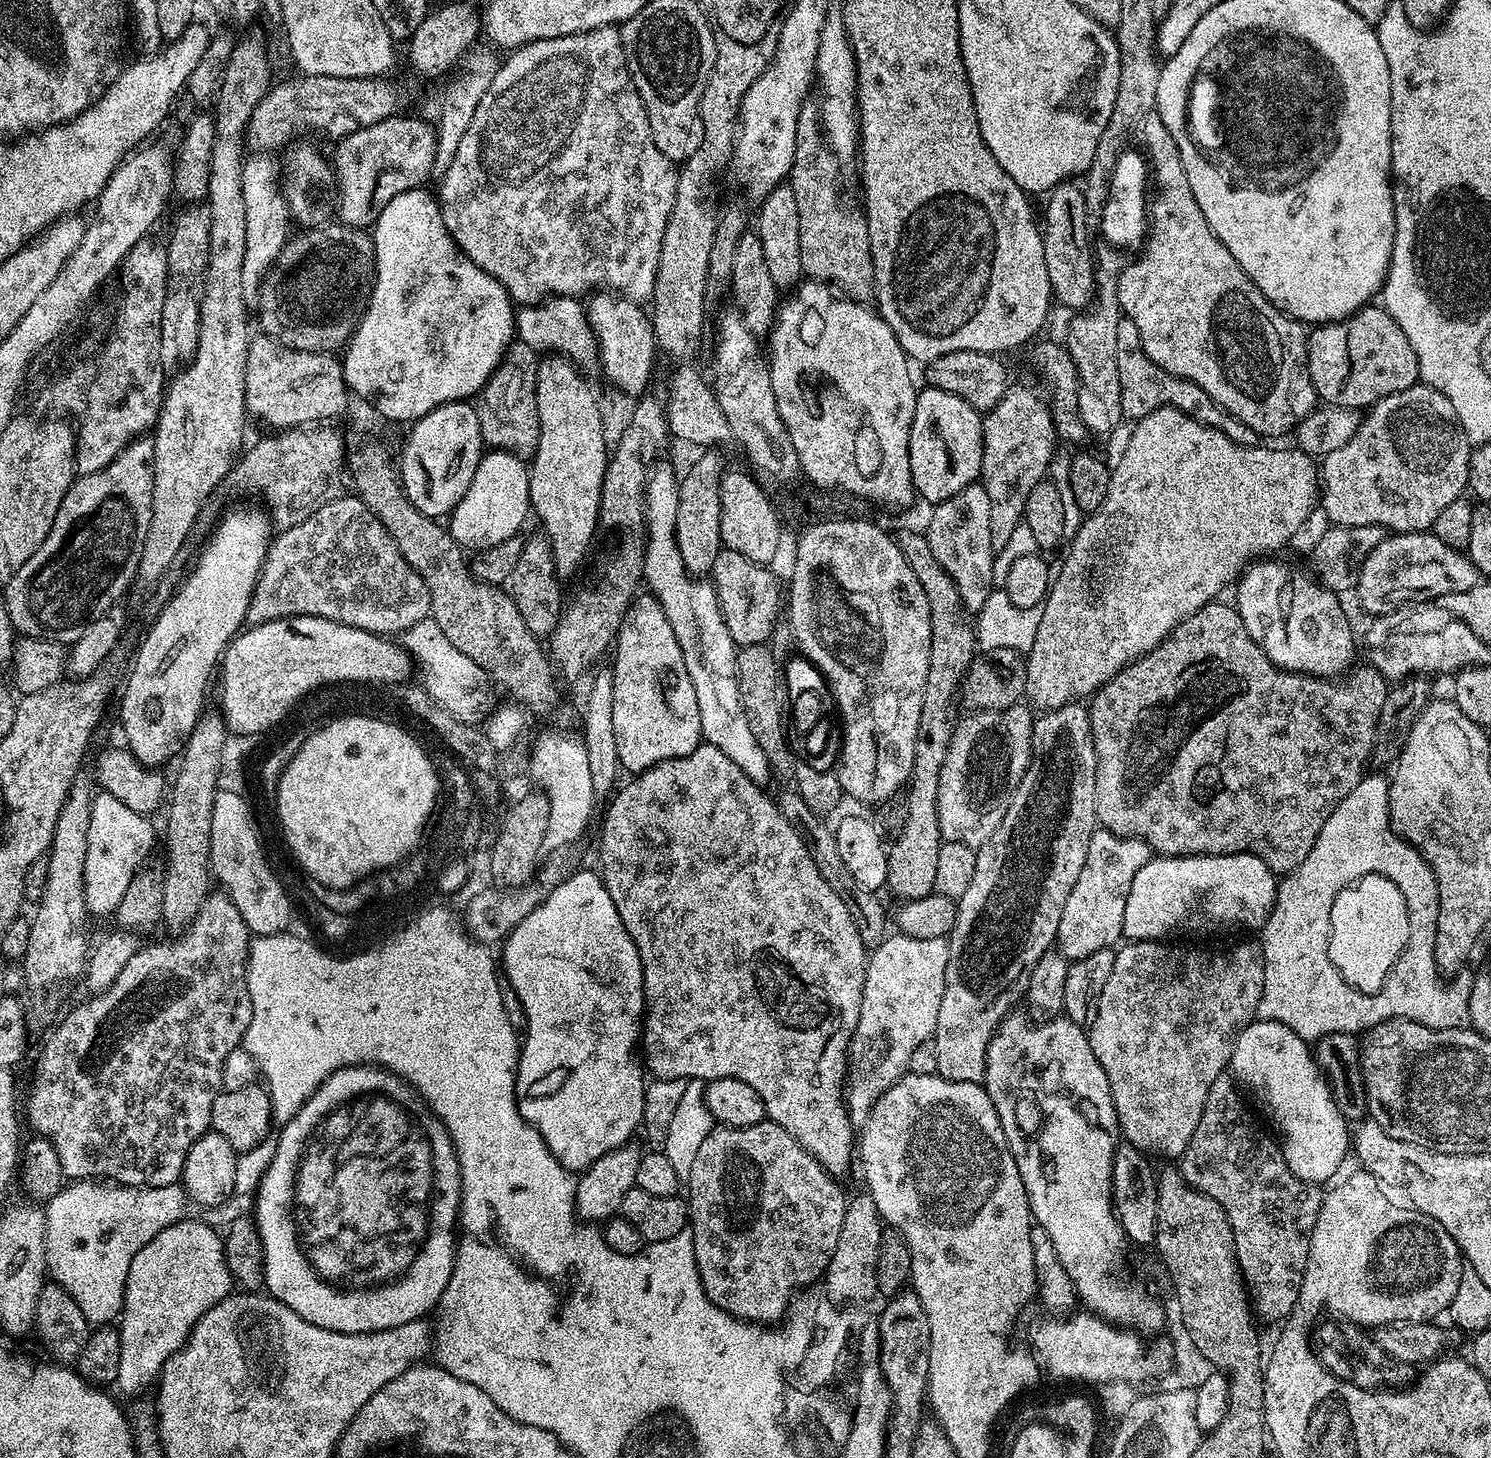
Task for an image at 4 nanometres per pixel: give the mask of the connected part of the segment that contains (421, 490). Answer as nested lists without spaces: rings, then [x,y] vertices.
[[[468,402],[443,404],[422,419],[411,425],[408,437],[404,440],[404,449],[398,458],[398,475],[400,487],[404,489],[404,497],[424,516],[444,518],[452,513],[458,502],[466,494],[470,482],[474,478],[474,470],[478,470],[478,462],[486,451],[482,438],[482,430],[478,426],[478,414],[475,407]]]

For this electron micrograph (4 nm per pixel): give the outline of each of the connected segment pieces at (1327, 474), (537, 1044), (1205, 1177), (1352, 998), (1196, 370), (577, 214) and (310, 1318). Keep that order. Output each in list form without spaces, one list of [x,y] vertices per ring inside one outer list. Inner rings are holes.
[[[1417,382],[1414,387],[1402,390],[1398,394],[1390,394],[1386,398],[1382,398],[1378,403],[1372,405],[1371,408],[1367,409],[1366,415],[1361,419],[1358,430],[1354,434],[1354,438],[1350,438],[1350,442],[1346,442],[1346,446],[1338,446],[1338,450],[1334,450],[1329,456],[1323,457],[1322,463],[1319,465],[1318,472],[1322,477],[1322,512],[1329,516],[1333,525],[1341,524],[1342,526],[1378,526],[1379,528],[1387,530],[1389,533],[1399,532],[1426,532],[1429,531],[1434,522],[1434,518],[1438,518],[1438,514],[1442,514],[1445,506],[1450,506],[1450,502],[1461,499],[1465,495],[1466,489],[1468,488],[1468,467],[1470,466],[1470,458],[1472,457],[1473,445],[1470,443],[1468,436],[1464,433],[1464,427],[1462,422],[1458,422],[1458,414],[1454,414],[1454,406],[1450,406],[1450,398],[1446,398],[1446,394],[1442,394],[1438,390],[1428,387],[1423,382]]]
[[[587,870],[574,872],[571,876],[566,877],[544,899],[543,904],[539,904],[534,911],[526,914],[526,918],[522,918],[522,922],[518,922],[518,926],[512,929],[512,933],[503,941],[503,948],[502,976],[507,987],[508,984],[512,987],[509,988],[511,995],[516,996],[526,1018],[526,1026],[523,1029],[520,1045],[520,1060],[516,1063],[516,1105],[520,1116],[525,1124],[530,1124],[540,1131],[546,1146],[563,1168],[569,1170],[588,1169],[596,1159],[627,1145],[632,1140],[630,1138],[635,1134],[636,1128],[638,1132],[642,1124],[646,1072],[638,1059],[638,1041],[642,1036],[644,1018],[644,979],[642,978],[640,951],[634,946],[626,926],[622,926],[622,918],[599,875],[595,871],[587,872]]]
[[[1231,1075],[1214,1078],[1210,1094],[1206,1094],[1206,1106],[1202,1106],[1202,1118],[1198,1118],[1198,1127],[1194,1129],[1194,1138],[1190,1138],[1190,1146],[1186,1146],[1184,1153],[1178,1157],[1178,1167],[1182,1178],[1186,1178],[1190,1186],[1214,1198],[1214,1202],[1226,1210],[1226,1218],[1230,1218],[1230,1226],[1234,1230],[1236,1260],[1240,1263],[1244,1283],[1250,1289],[1255,1315],[1259,1319],[1261,1316],[1264,1320],[1283,1321],[1291,1317],[1295,1313],[1292,1311],[1300,1304],[1302,1278],[1306,1274],[1310,1238],[1314,1222],[1318,1222],[1322,1192],[1317,1185],[1299,1180],[1290,1166],[1286,1166],[1286,1158],[1279,1143],[1273,1137],[1272,1141],[1256,1125],[1255,1118],[1244,1105],[1245,1097],[1242,1092],[1240,1097],[1239,1091],[1241,1089]]]
[[[1366,774],[1358,782],[1358,786],[1354,786],[1354,790],[1350,790],[1350,794],[1346,794],[1346,798],[1342,798],[1342,802],[1330,814],[1330,818],[1326,818],[1326,826],[1322,826],[1322,830],[1318,834],[1318,838],[1314,842],[1314,846],[1310,850],[1310,854],[1306,854],[1306,858],[1292,872],[1287,873],[1277,883],[1276,901],[1268,915],[1268,921],[1265,922],[1262,931],[1258,936],[1258,943],[1264,949],[1264,985],[1262,986],[1262,998],[1258,1002],[1257,1017],[1270,1022],[1278,1022],[1282,1026],[1290,1026],[1294,1030],[1294,1034],[1298,1034],[1301,1038],[1309,1042],[1321,1040],[1326,1034],[1334,1034],[1335,1032],[1351,1032],[1353,1034],[1363,1033],[1365,1030],[1375,1028],[1378,1024],[1385,1024],[1387,1020],[1409,1020],[1410,1022],[1418,1022],[1427,1028],[1437,1028],[1438,1030],[1446,1030],[1447,1028],[1463,1028],[1468,1024],[1468,1015],[1470,1014],[1470,990],[1472,989],[1473,977],[1471,975],[1456,974],[1451,977],[1452,980],[1447,984],[1446,981],[1440,980],[1442,973],[1440,967],[1436,964],[1434,958],[1434,938],[1436,937],[1436,927],[1438,926],[1438,906],[1440,899],[1438,898],[1438,886],[1434,874],[1430,870],[1430,866],[1422,858],[1420,851],[1408,844],[1394,829],[1392,829],[1392,819],[1390,818],[1390,810],[1388,809],[1388,785],[1389,781],[1384,780],[1380,776],[1372,776]],[[1366,875],[1382,875],[1388,878],[1390,882],[1394,882],[1398,890],[1402,892],[1405,899],[1406,910],[1409,914],[1409,940],[1406,949],[1404,949],[1403,959],[1408,960],[1408,968],[1397,966],[1389,973],[1387,980],[1376,993],[1359,992],[1350,982],[1344,980],[1342,974],[1335,968],[1334,963],[1330,960],[1330,946],[1328,939],[1331,934],[1331,907],[1339,892],[1343,888],[1350,887],[1363,876]]]
[[[1156,111],[1149,113],[1142,122],[1138,131],[1139,138],[1144,143],[1145,149],[1143,148],[1143,151],[1146,153],[1146,160],[1150,165],[1150,180],[1154,188],[1156,184],[1156,197],[1153,195],[1150,200],[1150,227],[1147,229],[1146,243],[1142,248],[1144,253],[1136,261],[1133,259],[1128,262],[1118,278],[1118,302],[1121,313],[1127,320],[1134,322],[1134,326],[1138,326],[1140,345],[1146,358],[1150,358],[1150,362],[1162,366],[1162,370],[1166,370],[1178,378],[1186,378],[1190,382],[1202,386],[1202,390],[1206,390],[1206,394],[1210,394],[1210,398],[1215,404],[1222,406],[1230,414],[1234,414],[1234,418],[1246,422],[1246,426],[1250,426],[1256,431],[1257,437],[1284,436],[1287,432],[1289,435],[1318,407],[1318,397],[1308,369],[1308,332],[1305,325],[1277,310],[1265,298],[1262,290],[1258,290],[1258,286],[1254,286],[1254,282],[1244,273],[1242,266],[1238,266],[1234,254],[1230,254],[1230,250],[1226,250],[1226,246],[1216,237],[1214,230],[1210,230],[1198,202],[1194,202],[1194,190],[1190,190],[1190,182],[1186,179],[1186,170],[1182,166],[1178,142],[1174,142],[1174,134],[1170,134],[1170,130],[1166,130],[1166,122],[1162,122],[1162,118]]]
[[[609,26],[607,28],[595,28],[589,32],[580,32],[576,36],[535,40],[529,44],[523,44],[523,46],[515,49],[509,56],[512,57],[510,57],[505,64],[501,63],[499,67],[497,67],[496,73],[492,75],[492,79],[488,81],[488,88],[482,94],[482,98],[474,110],[474,118],[470,122],[466,134],[462,134],[462,142],[458,142],[458,150],[454,154],[454,162],[450,162],[450,170],[446,170],[446,174],[439,177],[438,180],[438,184],[440,184],[438,203],[440,205],[440,213],[442,214],[442,222],[448,228],[448,231],[452,233],[452,241],[457,244],[457,246],[460,247],[460,251],[471,258],[479,268],[486,270],[486,274],[490,274],[498,282],[502,282],[502,286],[506,289],[509,296],[520,306],[538,304],[541,300],[549,296],[571,296],[573,298],[580,298],[585,294],[595,293],[597,290],[614,292],[625,296],[628,300],[637,302],[647,301],[654,290],[654,282],[658,274],[658,262],[662,254],[662,238],[666,234],[666,222],[674,210],[674,198],[678,190],[678,168],[670,158],[666,158],[660,153],[658,146],[654,146],[654,138],[650,134],[650,118],[646,118],[646,106],[642,102],[638,90],[633,88],[632,75],[630,75],[624,63],[624,47],[620,41],[619,27]]]
[[[355,1064],[353,1068],[340,1068],[324,1079],[318,1090],[314,1090],[314,1094],[300,1107],[298,1114],[283,1121],[281,1128],[284,1129],[280,1137],[274,1140],[276,1152],[254,1197],[254,1219],[264,1251],[264,1288],[267,1295],[290,1306],[290,1310],[306,1318],[306,1322],[314,1322],[314,1326],[335,1332],[381,1332],[427,1317],[427,1312],[439,1305],[440,1295],[450,1282],[458,1243],[456,1231],[460,1207],[460,1167],[452,1139],[443,1122],[428,1109],[416,1089],[402,1077],[379,1066]]]

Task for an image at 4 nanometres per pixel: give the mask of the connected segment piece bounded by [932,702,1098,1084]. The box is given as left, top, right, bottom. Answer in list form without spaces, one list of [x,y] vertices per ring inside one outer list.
[[[1083,703],[1063,704],[1060,708],[1045,711],[1035,717],[1032,725],[1032,757],[1024,772],[1022,782],[1010,802],[1010,810],[1006,810],[1006,818],[1002,818],[1002,826],[986,838],[986,842],[976,849],[974,862],[974,878],[970,882],[966,894],[962,894],[956,906],[956,921],[952,931],[948,933],[948,961],[946,962],[946,986],[942,990],[942,1006],[938,1006],[938,1022],[936,1034],[932,1037],[934,1051],[938,1053],[938,1074],[954,1082],[981,1083],[986,1070],[986,1050],[1000,1028],[1005,1016],[1013,1011],[1016,1003],[1025,999],[1030,986],[1030,974],[1034,974],[1034,966],[1038,966],[1038,958],[1049,951],[1056,943],[1058,922],[1062,922],[1062,910],[1066,906],[1066,898],[1070,898],[1070,890],[1074,890],[1074,882],[1078,882],[1078,874],[1082,874],[1082,862],[1086,862],[1086,850],[1090,846],[1090,838],[1098,831],[1096,823],[1096,807],[1094,806],[1094,786],[1096,785],[1096,755],[1090,730],[1090,718],[1087,707]]]

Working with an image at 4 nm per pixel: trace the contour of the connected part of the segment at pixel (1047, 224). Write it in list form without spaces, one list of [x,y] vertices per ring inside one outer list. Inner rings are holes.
[[[1064,181],[1047,195],[1046,210],[1042,212],[1043,253],[1050,277],[1053,297],[1071,310],[1087,307],[1094,298],[1092,236],[1086,226],[1083,189],[1073,181]]]

